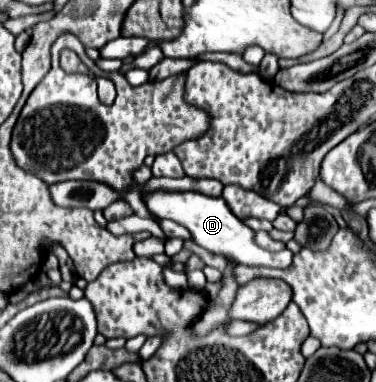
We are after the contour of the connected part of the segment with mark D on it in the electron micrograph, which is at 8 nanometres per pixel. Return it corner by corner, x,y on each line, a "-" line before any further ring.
156,191
156,193
144,195
142,199
146,201
148,211
152,215
180,223
182,227
186,227
192,233
194,243
208,249
210,253
226,257
230,263
248,265
248,267
278,267
278,269
286,269
292,265
292,257
294,257
292,251
282,249
282,251
274,253
274,251
262,249
254,239
254,231
248,225
244,225
242,219
232,215
232,211
228,209
228,205
222,197
208,197
202,193
194,193
194,191
186,191
186,193

